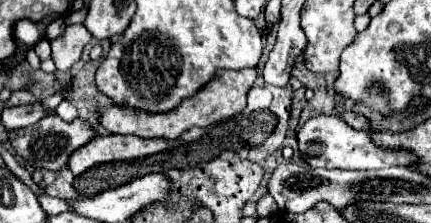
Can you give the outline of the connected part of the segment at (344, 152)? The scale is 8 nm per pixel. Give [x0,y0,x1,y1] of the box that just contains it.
[297,116,415,170]

